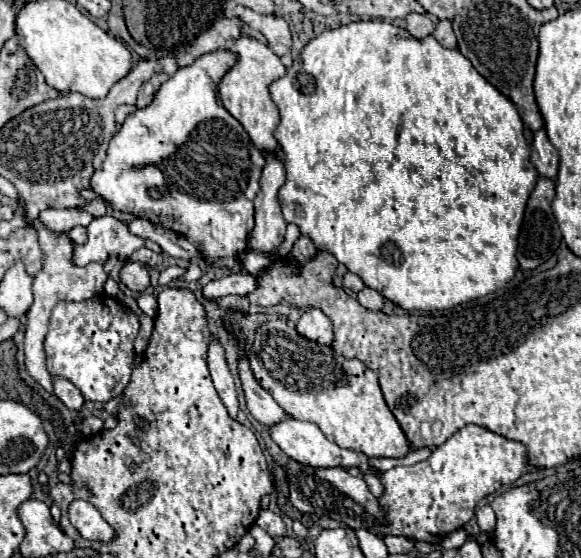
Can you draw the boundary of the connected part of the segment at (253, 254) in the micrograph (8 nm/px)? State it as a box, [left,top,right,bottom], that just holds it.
[240,249,271,276]

